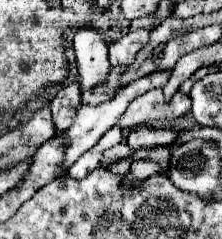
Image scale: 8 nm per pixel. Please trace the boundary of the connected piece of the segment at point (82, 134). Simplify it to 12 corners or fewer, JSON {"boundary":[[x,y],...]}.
{"boundary":[[170,70],[124,86],[112,100],[84,106],[64,130],[66,170],[108,132],[140,94],[164,86]]}

